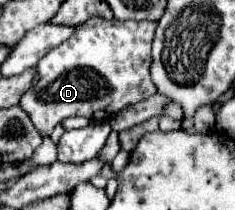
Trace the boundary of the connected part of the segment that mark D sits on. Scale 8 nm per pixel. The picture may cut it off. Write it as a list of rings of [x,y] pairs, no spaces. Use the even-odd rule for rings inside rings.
[[[92,17],[80,23],[68,41],[42,57],[36,65],[30,89],[18,103],[32,119],[38,133],[50,135],[62,119],[76,115],[106,121],[120,109],[154,95],[156,85],[150,79],[150,49],[156,25],[156,21],[108,21]]]

